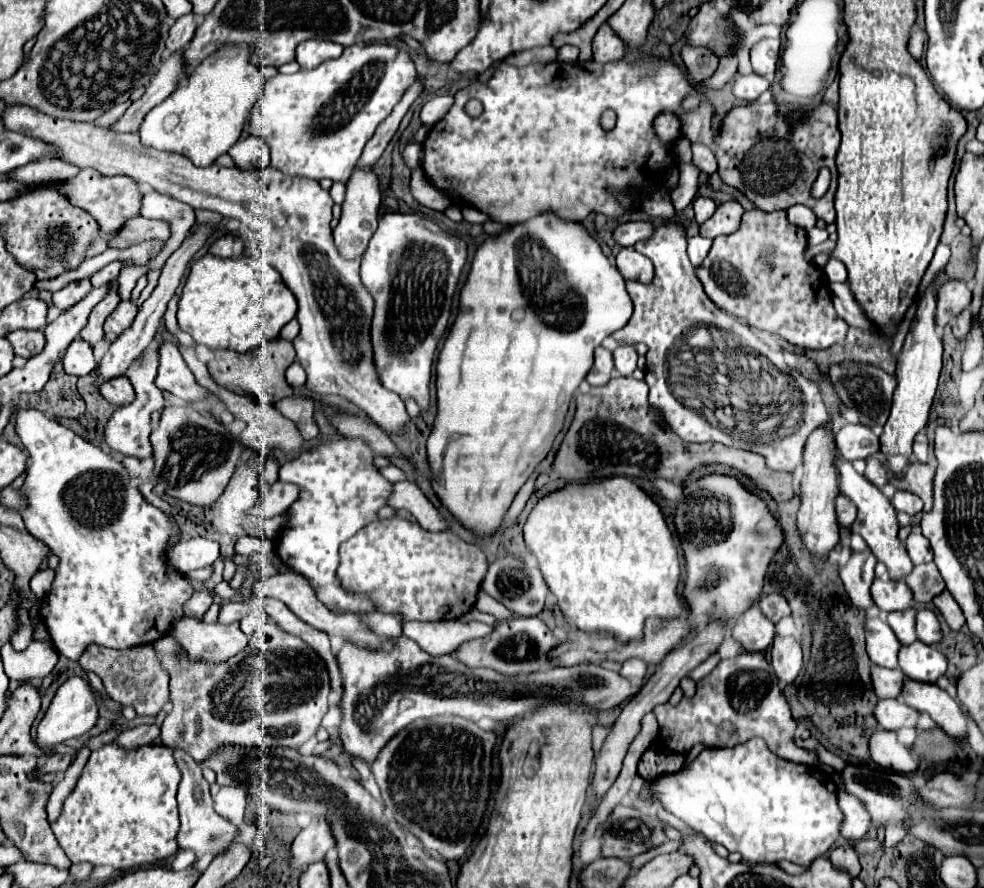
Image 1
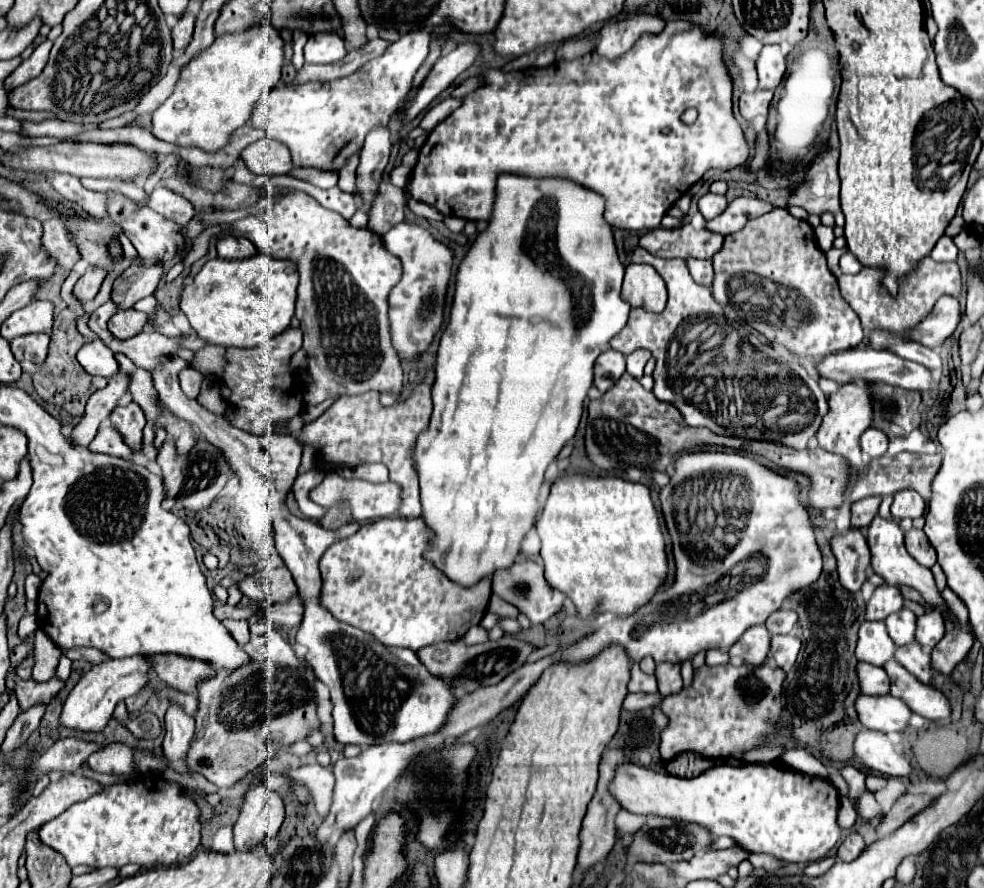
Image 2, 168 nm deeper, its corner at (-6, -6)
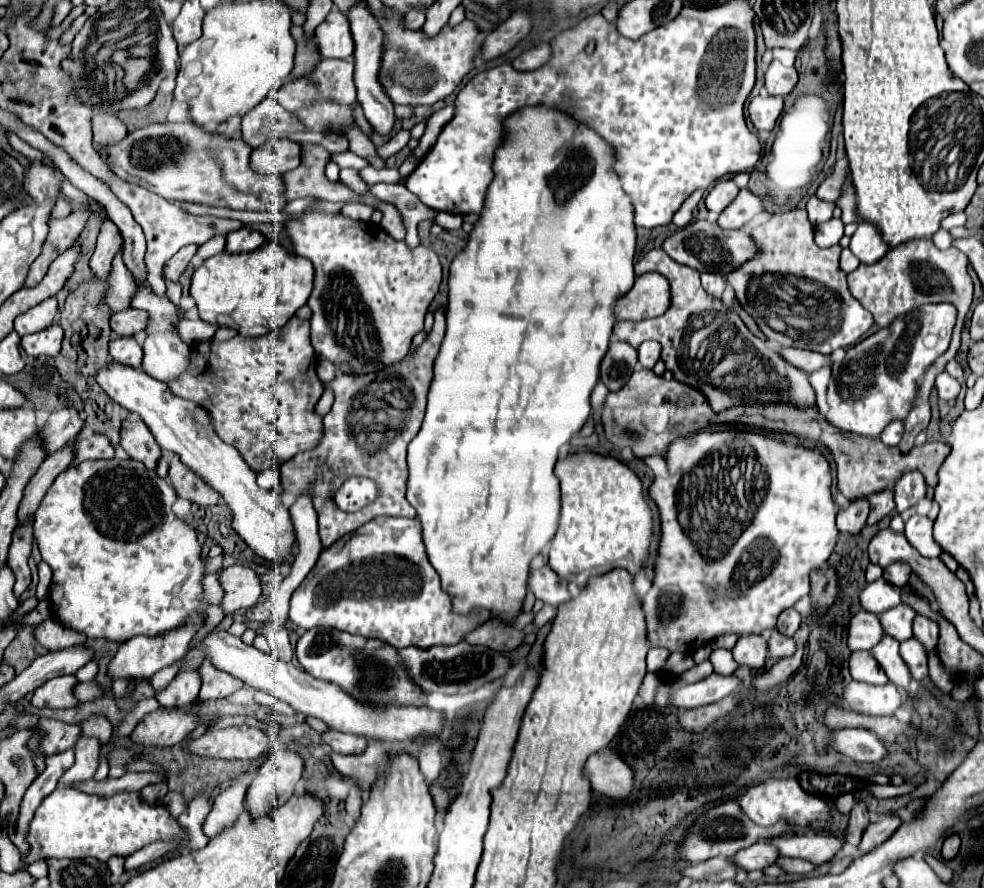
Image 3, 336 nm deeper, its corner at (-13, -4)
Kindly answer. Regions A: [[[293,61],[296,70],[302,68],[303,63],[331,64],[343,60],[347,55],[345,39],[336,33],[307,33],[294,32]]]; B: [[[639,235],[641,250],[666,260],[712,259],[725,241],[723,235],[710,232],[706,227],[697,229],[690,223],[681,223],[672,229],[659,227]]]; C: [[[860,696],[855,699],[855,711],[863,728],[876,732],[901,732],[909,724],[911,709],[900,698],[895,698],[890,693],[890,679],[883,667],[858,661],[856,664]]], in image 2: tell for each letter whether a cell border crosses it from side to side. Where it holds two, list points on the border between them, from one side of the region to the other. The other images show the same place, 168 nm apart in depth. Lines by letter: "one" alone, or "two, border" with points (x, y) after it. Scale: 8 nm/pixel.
A: two, border (308, 35), (303, 47), (303, 59), (305, 62)
B: one
C: two, border (889, 693), (877, 696), (861, 694)

